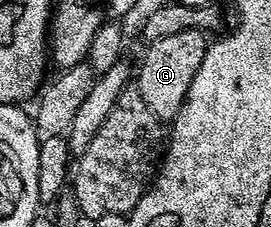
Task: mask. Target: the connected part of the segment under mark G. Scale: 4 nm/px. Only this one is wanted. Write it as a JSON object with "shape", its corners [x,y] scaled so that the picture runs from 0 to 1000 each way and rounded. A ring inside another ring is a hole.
{"shape":[[[734,128],[661,137],[542,194],[546,229],[517,278],[517,352],[498,352],[494,379],[524,410],[524,445],[554,463],[554,498],[568,498],[594,533],[646,524],[672,480],[701,357],[716,357],[716,322],[731,322],[731,286],[745,286],[768,194],[756,141]]]}

